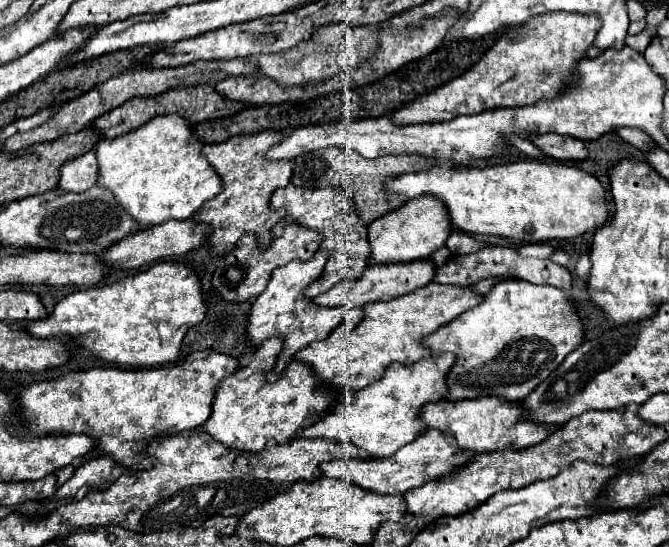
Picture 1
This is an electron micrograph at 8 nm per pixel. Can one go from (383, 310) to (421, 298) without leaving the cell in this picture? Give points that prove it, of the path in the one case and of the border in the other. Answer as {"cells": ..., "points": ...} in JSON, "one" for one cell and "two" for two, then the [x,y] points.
{"cells":"one","points":[[401,306]]}

